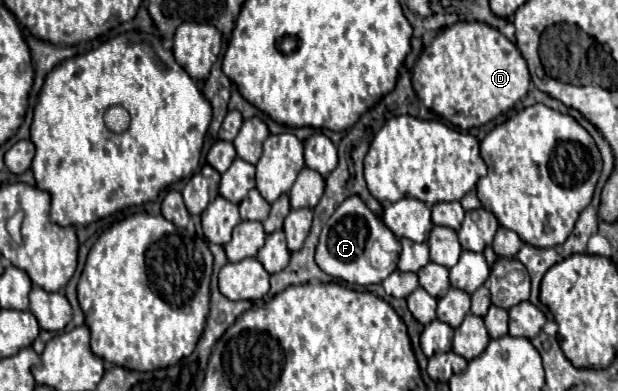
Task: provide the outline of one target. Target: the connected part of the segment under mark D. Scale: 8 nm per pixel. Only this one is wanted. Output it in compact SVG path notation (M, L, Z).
M460 21L438 31L416 63L412 69L416 95L428 109L462 131L482 127L512 109L528 93L530 85L530 73L518 47L498 29L478 21Z

